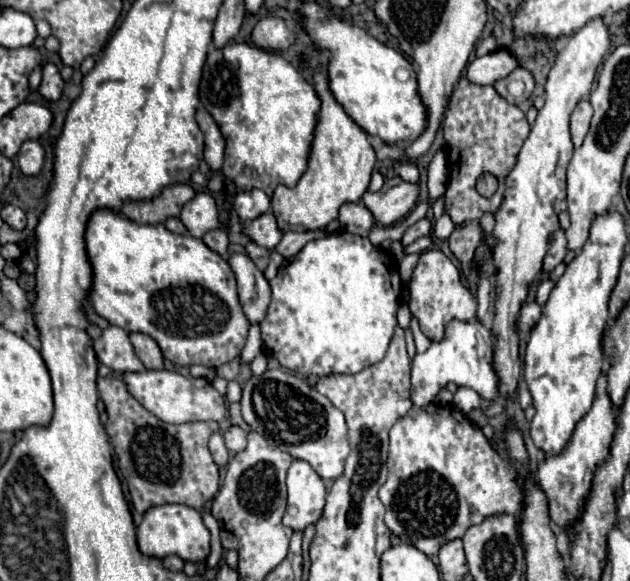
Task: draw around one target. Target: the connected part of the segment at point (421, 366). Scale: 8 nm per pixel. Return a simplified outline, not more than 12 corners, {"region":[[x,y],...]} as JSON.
{"region":[[452,320],[414,358],[414,406],[450,382],[500,398],[494,336]]}

